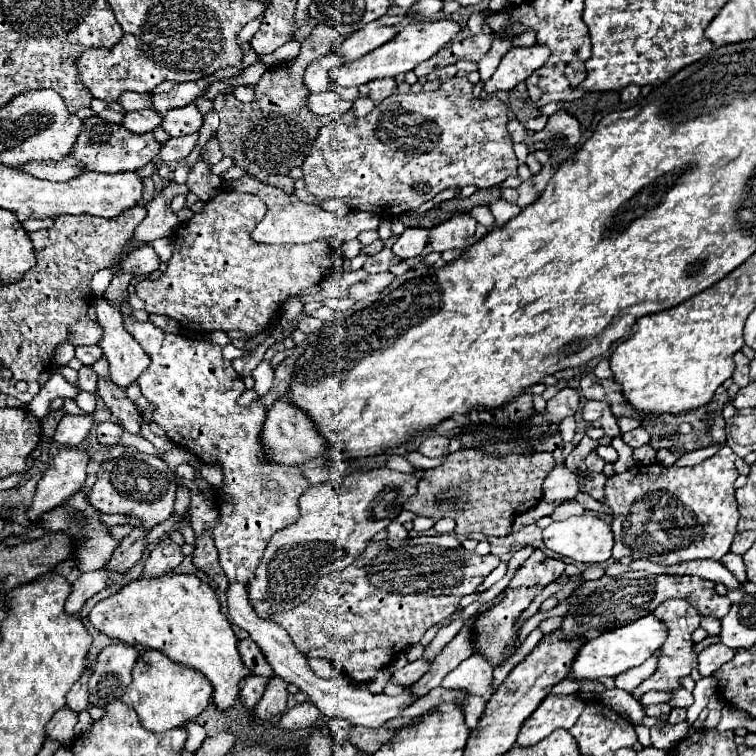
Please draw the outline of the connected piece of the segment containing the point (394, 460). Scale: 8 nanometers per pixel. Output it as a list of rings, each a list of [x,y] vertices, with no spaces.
[[[391,455],[389,463],[387,463],[389,469],[397,469],[397,471],[403,471],[403,473],[417,473],[415,467],[405,459],[405,457],[399,457],[399,455]]]

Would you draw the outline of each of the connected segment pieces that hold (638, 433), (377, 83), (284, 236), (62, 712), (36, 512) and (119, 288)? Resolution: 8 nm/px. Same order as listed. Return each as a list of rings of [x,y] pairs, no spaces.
[[[637,427],[637,429],[633,429],[633,431],[629,431],[629,433],[623,433],[621,435],[621,439],[629,445],[629,447],[643,447],[643,445],[647,445],[649,443],[649,437],[647,437],[647,431],[645,429],[641,429],[641,427]]]
[[[375,79],[373,83],[365,83],[359,87],[363,97],[369,97],[373,101],[383,101],[385,97],[393,95],[397,91],[395,79]]]
[[[245,175],[237,181],[229,181],[227,189],[241,191],[241,193],[253,193],[267,205],[265,217],[261,219],[261,223],[251,233],[253,241],[257,241],[257,243],[313,243],[319,239],[349,241],[349,239],[357,239],[357,235],[361,231],[369,231],[369,229],[379,227],[379,217],[375,213],[349,211],[343,219],[337,219],[335,213],[325,211],[317,205],[305,205],[297,199],[297,195],[287,195],[281,189],[267,185],[263,181],[257,181],[255,177],[249,177],[249,175]]]
[[[59,709],[53,719],[47,723],[47,739],[53,739],[61,745],[69,745],[75,737],[73,727],[77,723],[77,713],[69,711],[69,709]]]
[[[61,447],[61,451],[53,457],[49,469],[37,483],[37,491],[33,503],[27,511],[29,519],[35,521],[39,515],[55,509],[63,501],[67,501],[73,493],[77,493],[87,477],[89,453],[85,449]]]
[[[122,273],[114,276],[111,284],[105,291],[105,297],[113,301],[113,305],[119,309],[121,303],[126,301],[128,296],[129,281],[135,276],[133,273]]]

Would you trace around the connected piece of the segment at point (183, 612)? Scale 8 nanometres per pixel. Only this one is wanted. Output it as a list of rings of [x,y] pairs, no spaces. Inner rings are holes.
[[[163,575],[159,579],[137,579],[115,595],[97,603],[89,621],[95,629],[127,645],[143,645],[169,655],[175,663],[203,673],[215,687],[217,711],[227,711],[239,699],[239,683],[251,675],[237,651],[237,637],[221,613],[215,591],[195,575]]]

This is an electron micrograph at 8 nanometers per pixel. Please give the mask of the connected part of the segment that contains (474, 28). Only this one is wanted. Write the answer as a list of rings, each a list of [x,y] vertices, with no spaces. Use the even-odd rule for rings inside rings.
[[[485,9],[485,11],[475,11],[475,13],[471,13],[469,23],[467,23],[467,27],[469,27],[471,33],[479,33],[479,31],[481,31],[483,21],[485,21],[485,15],[487,15],[487,9]]]

